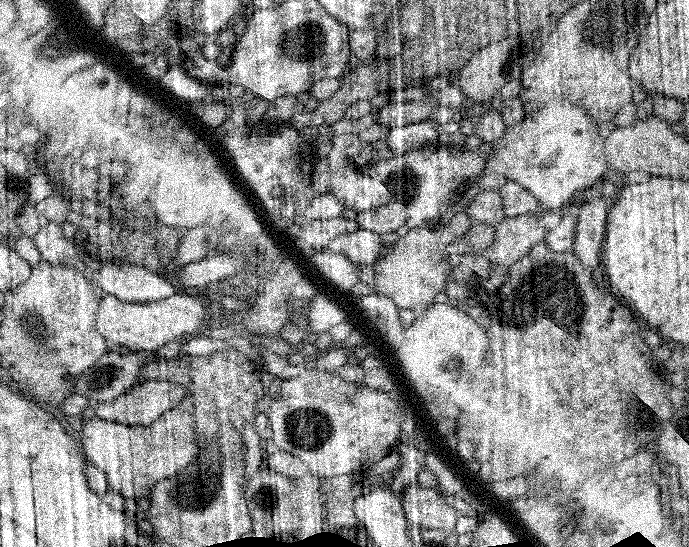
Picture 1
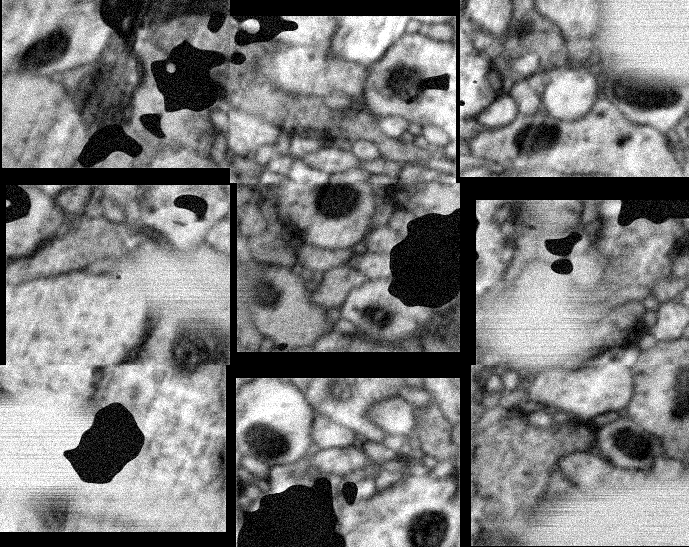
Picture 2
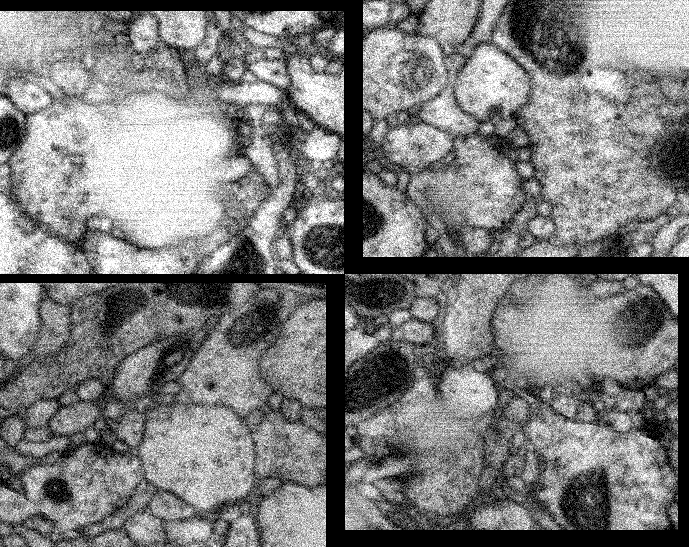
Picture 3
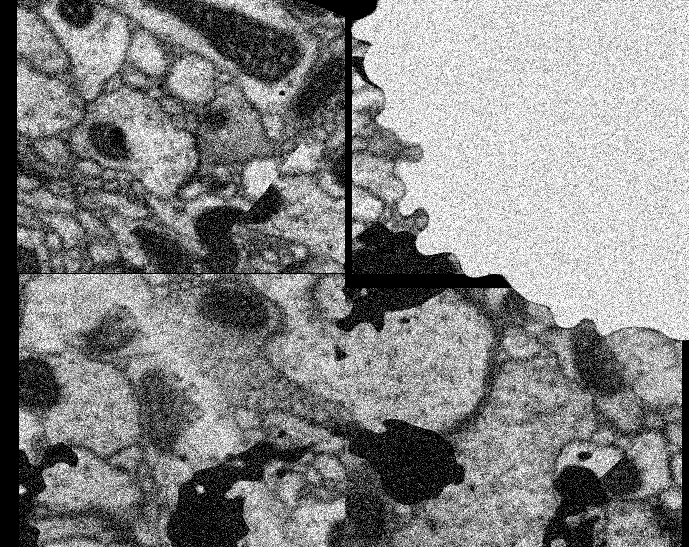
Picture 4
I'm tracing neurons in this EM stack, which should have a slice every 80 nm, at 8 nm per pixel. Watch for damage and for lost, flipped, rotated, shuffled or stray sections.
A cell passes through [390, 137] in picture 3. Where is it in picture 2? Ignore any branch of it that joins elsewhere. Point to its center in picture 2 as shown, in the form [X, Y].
[337, 461]

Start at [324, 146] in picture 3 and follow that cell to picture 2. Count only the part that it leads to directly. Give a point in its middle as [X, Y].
[395, 416]

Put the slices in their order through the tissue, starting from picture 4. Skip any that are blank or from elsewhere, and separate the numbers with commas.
4, 2, 1, 3

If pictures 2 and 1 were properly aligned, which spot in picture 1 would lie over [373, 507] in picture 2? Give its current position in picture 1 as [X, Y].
[363, 396]

